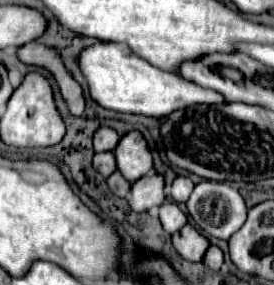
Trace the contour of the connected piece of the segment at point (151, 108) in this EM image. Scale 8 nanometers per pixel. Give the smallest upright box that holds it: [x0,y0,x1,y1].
[80,43,226,117]

